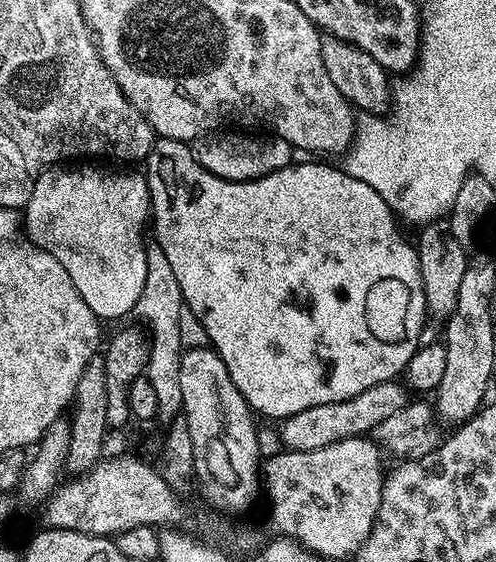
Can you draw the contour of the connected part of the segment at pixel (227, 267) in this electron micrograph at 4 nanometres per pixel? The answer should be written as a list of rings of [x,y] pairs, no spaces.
[[[156,138],[155,144],[152,145],[151,151],[147,154],[145,160],[145,174],[147,177],[147,188],[151,194],[151,210],[150,218],[155,219],[155,235],[154,242],[159,243],[161,249],[165,251],[165,256],[170,262],[170,268],[173,269],[173,277],[177,277],[178,284],[183,294],[183,302],[188,312],[195,314],[197,322],[203,326],[203,331],[208,335],[210,346],[219,354],[221,361],[225,361],[225,369],[229,369],[229,377],[233,377],[233,385],[237,385],[237,389],[241,393],[241,397],[245,399],[248,407],[252,412],[268,415],[271,419],[284,421],[291,415],[299,413],[303,409],[312,408],[315,405],[324,405],[330,402],[345,401],[347,398],[355,397],[359,393],[370,389],[378,382],[389,382],[400,376],[408,361],[413,357],[415,351],[418,351],[421,344],[419,342],[419,334],[422,333],[425,320],[428,318],[427,302],[425,301],[425,293],[423,292],[423,278],[421,277],[421,269],[419,268],[419,252],[405,236],[399,232],[400,224],[397,222],[397,216],[394,211],[389,209],[389,205],[385,205],[385,201],[381,201],[381,197],[372,189],[370,185],[365,185],[365,181],[357,181],[357,177],[349,177],[349,173],[340,169],[338,166],[330,167],[327,161],[311,161],[315,163],[299,163],[292,162],[289,167],[282,167],[273,173],[269,173],[260,179],[246,179],[245,181],[233,181],[232,179],[222,179],[213,173],[209,173],[209,169],[205,169],[196,161],[192,148],[188,146],[182,139],[161,139]]]

